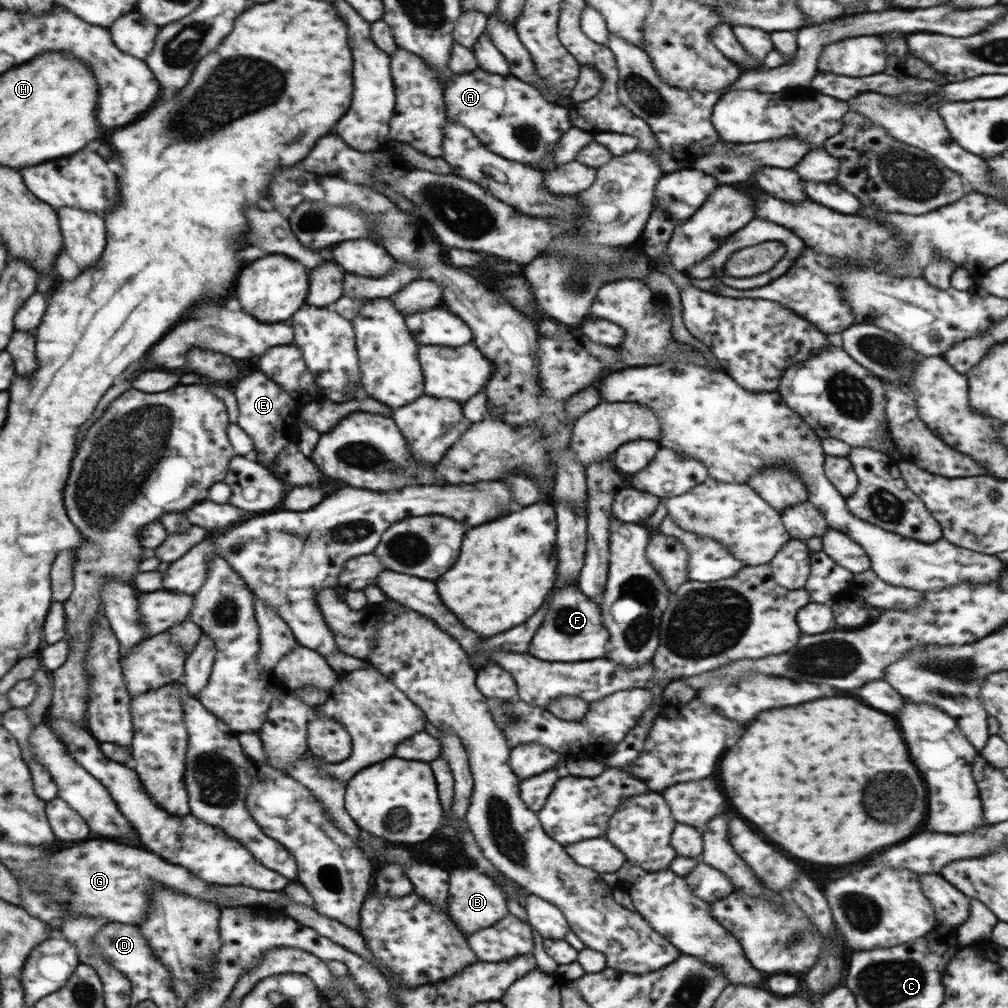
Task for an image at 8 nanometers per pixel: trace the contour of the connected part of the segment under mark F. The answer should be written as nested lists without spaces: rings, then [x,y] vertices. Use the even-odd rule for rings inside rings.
[[[576,584],[564,586],[560,590],[554,590],[550,610],[546,612],[542,626],[534,634],[528,652],[540,660],[546,661],[548,658],[548,662],[578,662],[604,658],[610,646],[608,632],[602,619],[601,607],[588,599]]]

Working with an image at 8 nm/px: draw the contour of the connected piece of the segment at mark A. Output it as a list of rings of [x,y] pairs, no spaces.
[[[478,69],[468,74],[451,74],[450,82],[443,91],[447,119],[468,127],[482,145],[494,154],[525,165],[538,166],[558,146],[560,138],[572,128],[570,107],[551,103],[534,85],[522,82],[514,75],[492,74]]]

